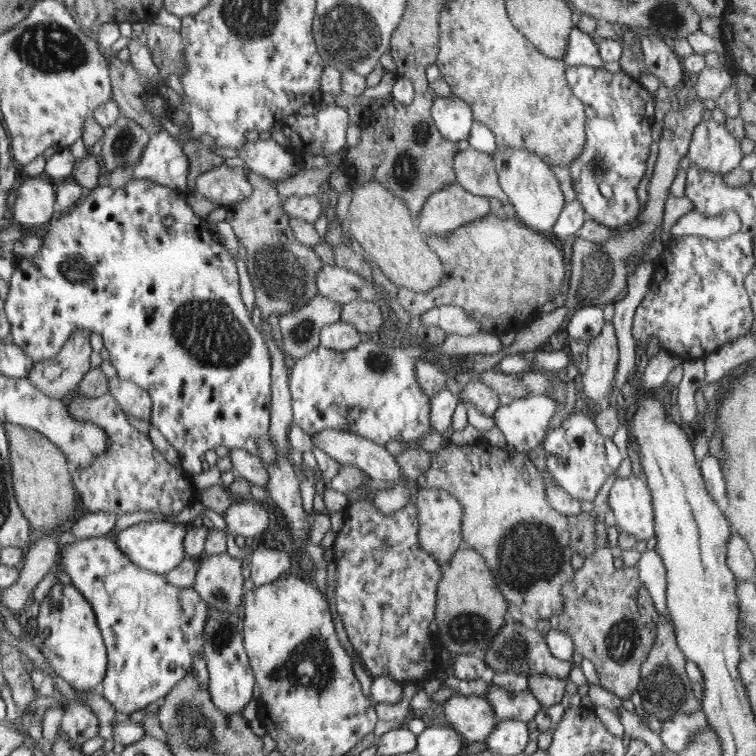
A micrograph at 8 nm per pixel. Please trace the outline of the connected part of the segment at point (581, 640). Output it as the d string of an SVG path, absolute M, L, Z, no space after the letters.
M604 522L597 524L596 550L584 559L583 566L574 574L573 580L565 584L565 598L562 610L549 618L550 630L565 632L575 643L575 650L588 658L600 679L600 687L616 695L622 701L630 699L637 690L642 673L641 664L657 638L659 614L649 590L642 584L637 567L614 568L611 555L608 528Z

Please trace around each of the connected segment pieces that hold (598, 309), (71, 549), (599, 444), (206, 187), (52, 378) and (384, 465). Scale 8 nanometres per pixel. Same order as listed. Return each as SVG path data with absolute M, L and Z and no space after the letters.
M590 305L577 309L566 326L567 338L580 338L587 345L594 338L605 323L603 306Z
M110 536L78 539L65 544L59 558L61 568L70 576L72 584L96 611L98 626L105 635L105 646L109 647L109 670L100 690L117 712L128 716L166 698L192 672L194 655L205 658L202 645L209 616L208 603L196 589L170 585L164 575L139 567Z
M580 405L562 421L558 428L548 431L540 448L544 449L547 470L556 484L578 502L593 502L602 484L613 474L622 462L622 455L612 438L604 437L594 423L591 408Z
M220 166L200 174L196 179L196 190L216 206L232 206L253 194L247 173L248 169L242 167Z
M76 329L69 341L65 343L65 346L62 346L57 357L33 364L33 367L27 374L29 381L38 390L48 394L50 398L68 401L73 396L73 393L77 392L79 382L83 379L83 376L91 369L90 355L93 349L90 345L90 338L90 332L87 330Z
M324 429L311 435L313 446L342 465L358 467L376 480L398 481L404 477L385 445L346 430Z

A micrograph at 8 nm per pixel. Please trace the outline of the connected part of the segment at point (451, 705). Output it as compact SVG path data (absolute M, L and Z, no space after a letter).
M452 695L444 702L442 721L457 728L465 742L484 742L497 729L502 720L498 719L493 704L478 696Z

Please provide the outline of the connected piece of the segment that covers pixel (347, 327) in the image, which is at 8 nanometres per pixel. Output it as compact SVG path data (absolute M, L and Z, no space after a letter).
M342 320L323 326L319 335L319 345L336 351L354 349L366 338L354 325Z

